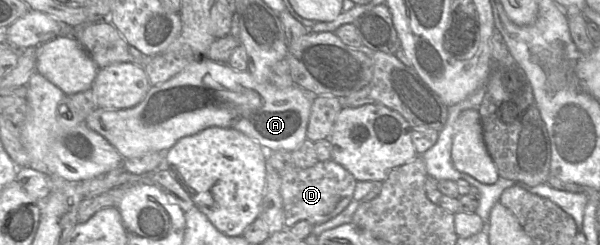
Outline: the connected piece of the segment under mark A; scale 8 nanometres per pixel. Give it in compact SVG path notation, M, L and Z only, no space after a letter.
M195 58L168 81L151 85L143 100L135 107L125 110L97 107L86 118L86 124L103 136L124 159L152 152L167 152L180 139L210 127L237 130L257 142L267 152L278 150L292 152L306 139L313 98L311 92L297 85L280 89L271 82L257 82L248 71L237 71L228 64L207 58Z

